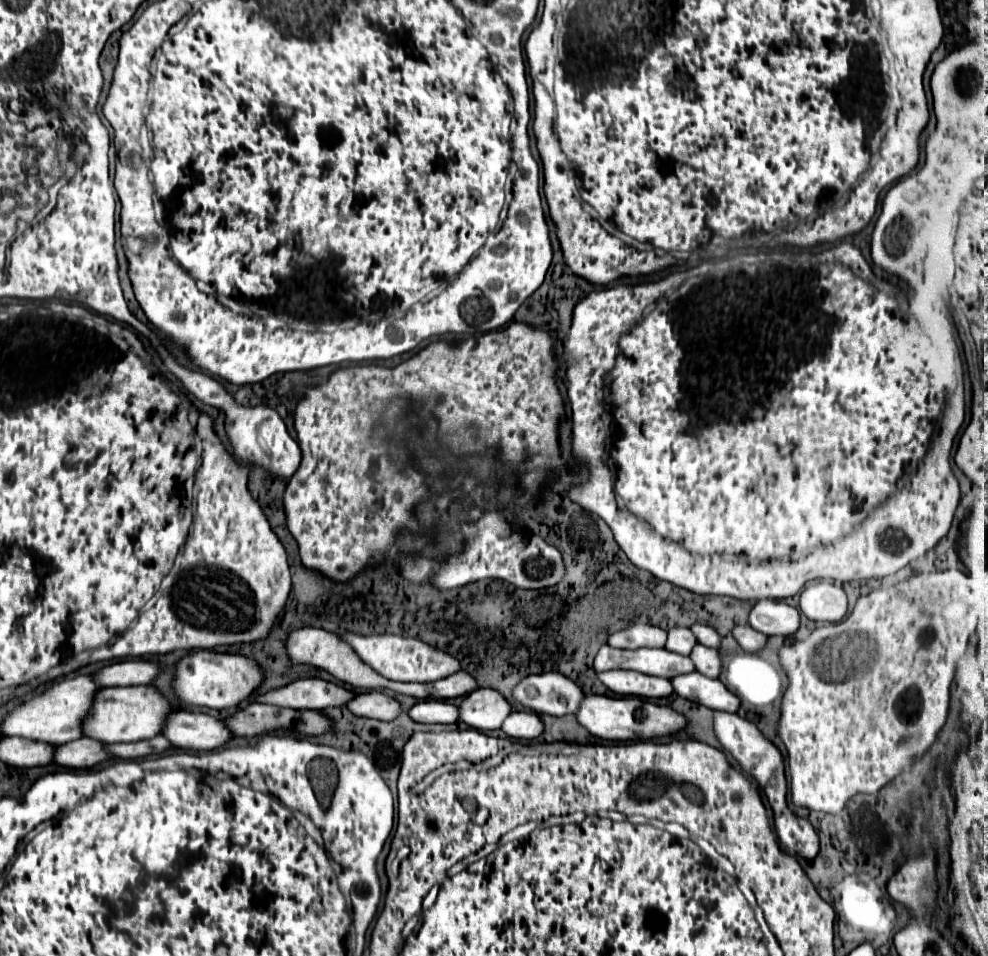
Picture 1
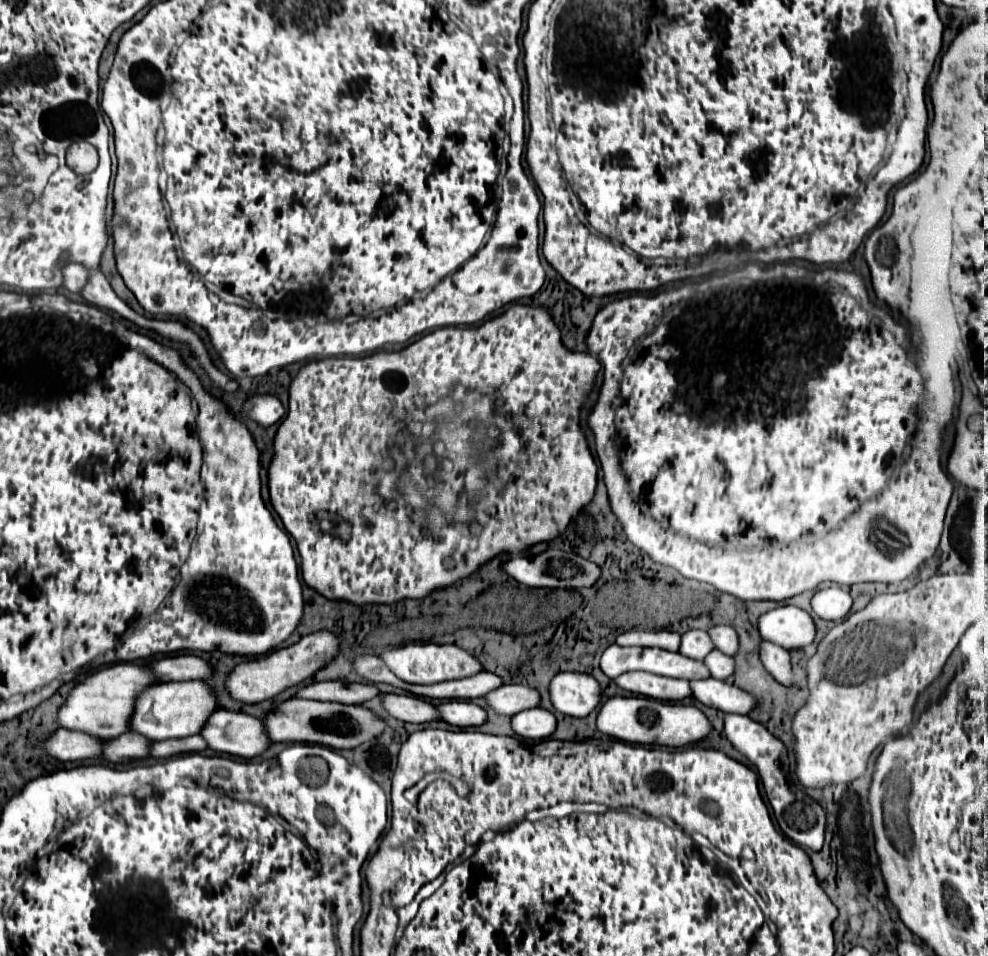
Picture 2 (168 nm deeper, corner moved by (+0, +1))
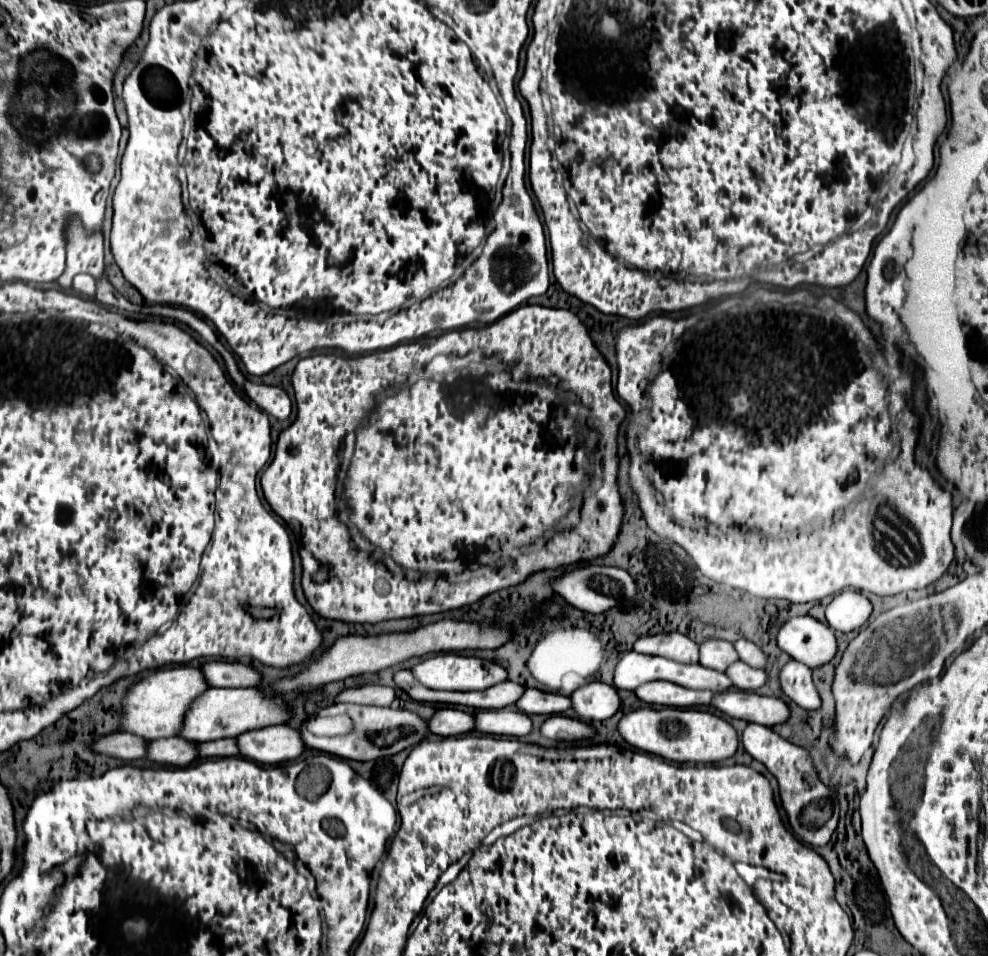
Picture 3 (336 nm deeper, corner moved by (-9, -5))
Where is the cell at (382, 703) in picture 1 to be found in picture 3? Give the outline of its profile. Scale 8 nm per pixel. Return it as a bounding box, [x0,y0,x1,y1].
[429,708,475,738]

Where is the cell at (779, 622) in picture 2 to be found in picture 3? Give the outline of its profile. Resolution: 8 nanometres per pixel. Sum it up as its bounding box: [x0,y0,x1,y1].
[777,616,837,668]

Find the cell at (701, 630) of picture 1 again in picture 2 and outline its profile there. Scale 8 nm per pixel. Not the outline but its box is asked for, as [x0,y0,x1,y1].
[708,626,738,656]

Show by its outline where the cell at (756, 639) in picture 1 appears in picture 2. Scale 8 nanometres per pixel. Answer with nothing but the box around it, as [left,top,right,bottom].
[760,640,792,686]

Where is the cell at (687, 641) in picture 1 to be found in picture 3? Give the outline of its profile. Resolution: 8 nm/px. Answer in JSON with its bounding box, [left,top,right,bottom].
[701,640,739,672]

